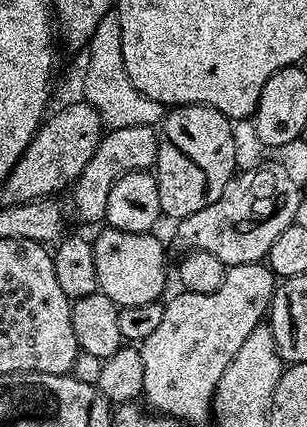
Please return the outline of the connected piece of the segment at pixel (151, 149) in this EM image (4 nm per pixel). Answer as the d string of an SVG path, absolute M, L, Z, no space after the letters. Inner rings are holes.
M152 126L121 127L107 129L101 143L97 143L97 151L89 163L85 163L85 171L75 180L75 213L83 221L102 222L107 215L109 191L121 175L129 171L147 171L152 168L157 159L159 146L158 132Z

